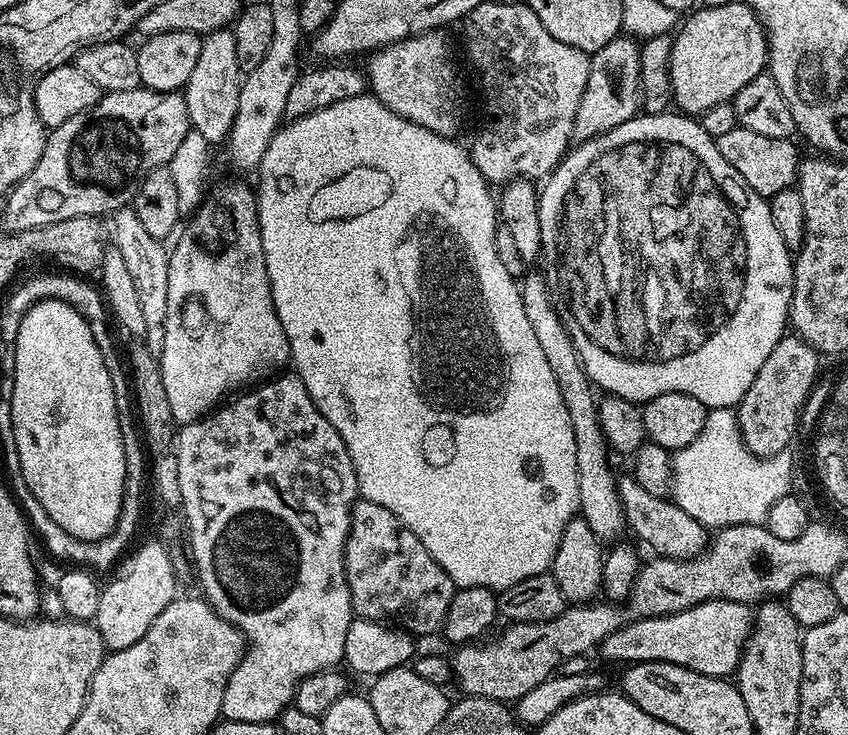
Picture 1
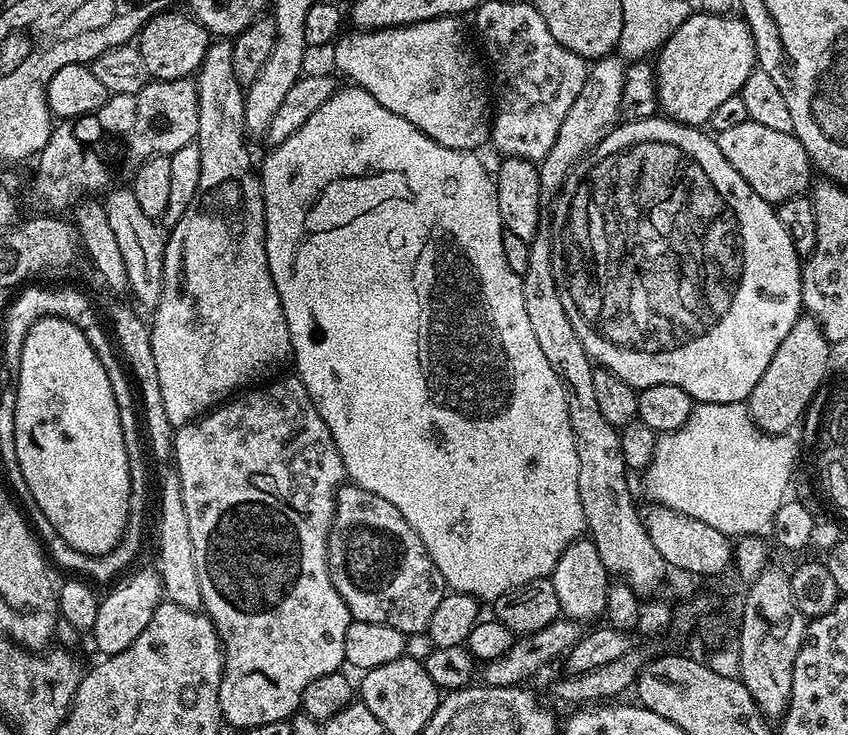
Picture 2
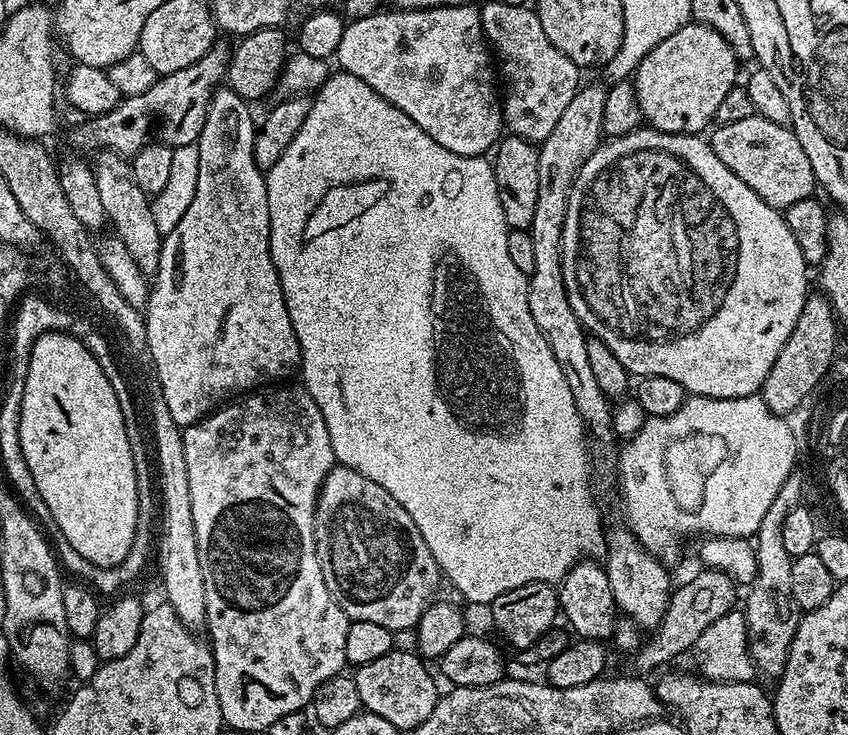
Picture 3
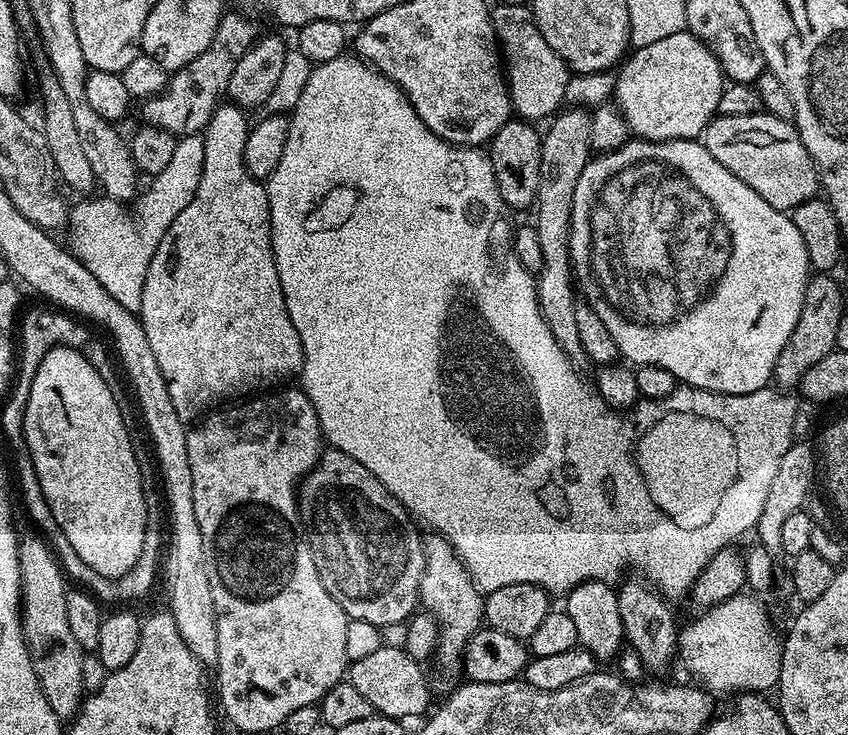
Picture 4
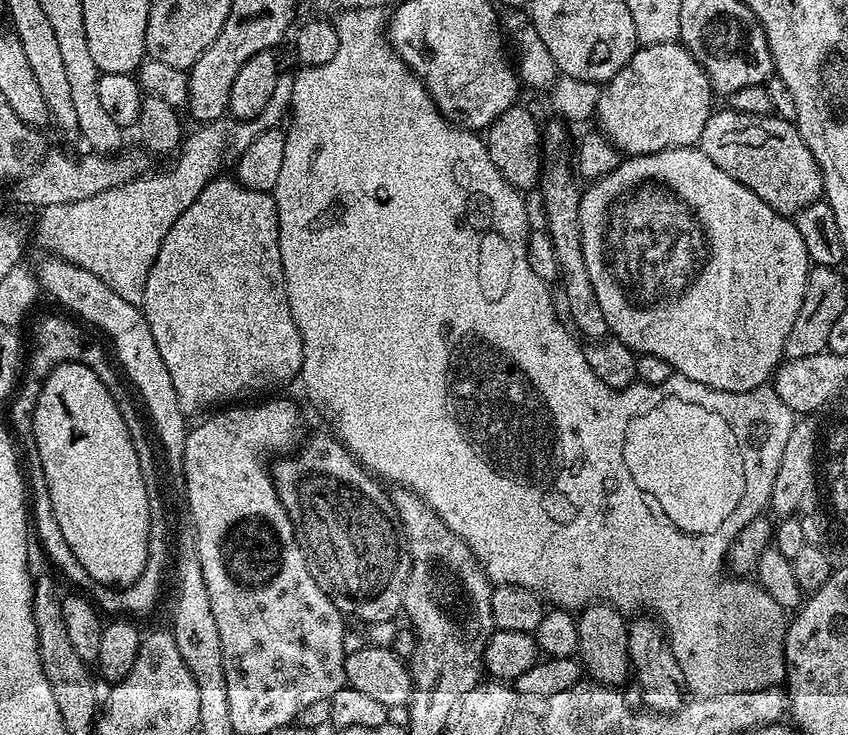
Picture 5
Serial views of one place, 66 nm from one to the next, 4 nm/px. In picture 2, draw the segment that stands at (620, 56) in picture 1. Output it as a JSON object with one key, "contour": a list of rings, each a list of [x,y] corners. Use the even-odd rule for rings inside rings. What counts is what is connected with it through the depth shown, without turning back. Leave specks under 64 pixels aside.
{"contour":[[[619,55],[604,56],[589,67],[586,82],[582,82],[582,91],[574,98],[574,106],[570,106],[562,127],[558,130],[558,138],[554,138],[554,146],[550,146],[550,154],[539,161],[540,181],[542,182],[541,201],[548,202],[559,196],[566,178],[573,168],[592,152],[611,134],[621,119],[620,103],[622,102],[622,86],[624,85],[625,61]]]}

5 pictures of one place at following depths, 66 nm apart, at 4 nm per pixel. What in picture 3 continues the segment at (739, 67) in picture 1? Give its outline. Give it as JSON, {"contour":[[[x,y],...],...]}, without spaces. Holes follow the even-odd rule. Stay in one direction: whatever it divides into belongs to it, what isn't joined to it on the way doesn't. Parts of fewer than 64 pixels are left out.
{"contour":[[[695,22],[682,26],[682,30],[678,30],[678,34],[670,34],[666,42],[658,42],[658,46],[654,46],[654,50],[650,50],[650,54],[646,54],[646,58],[642,58],[636,67],[634,83],[641,117],[646,121],[647,127],[656,128],[659,132],[703,133],[703,128],[707,129],[715,121],[722,98],[726,98],[726,94],[737,87],[736,67],[738,61],[734,50],[726,38],[718,34],[718,30],[708,24]]]}

